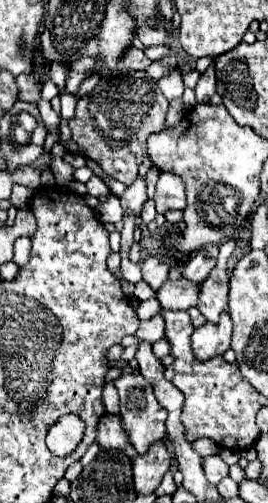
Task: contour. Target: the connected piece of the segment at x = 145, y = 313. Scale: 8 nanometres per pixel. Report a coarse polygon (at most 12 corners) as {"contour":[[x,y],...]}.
{"contour":[[141,301],[135,309],[139,321],[151,319],[157,315],[159,301]]}

